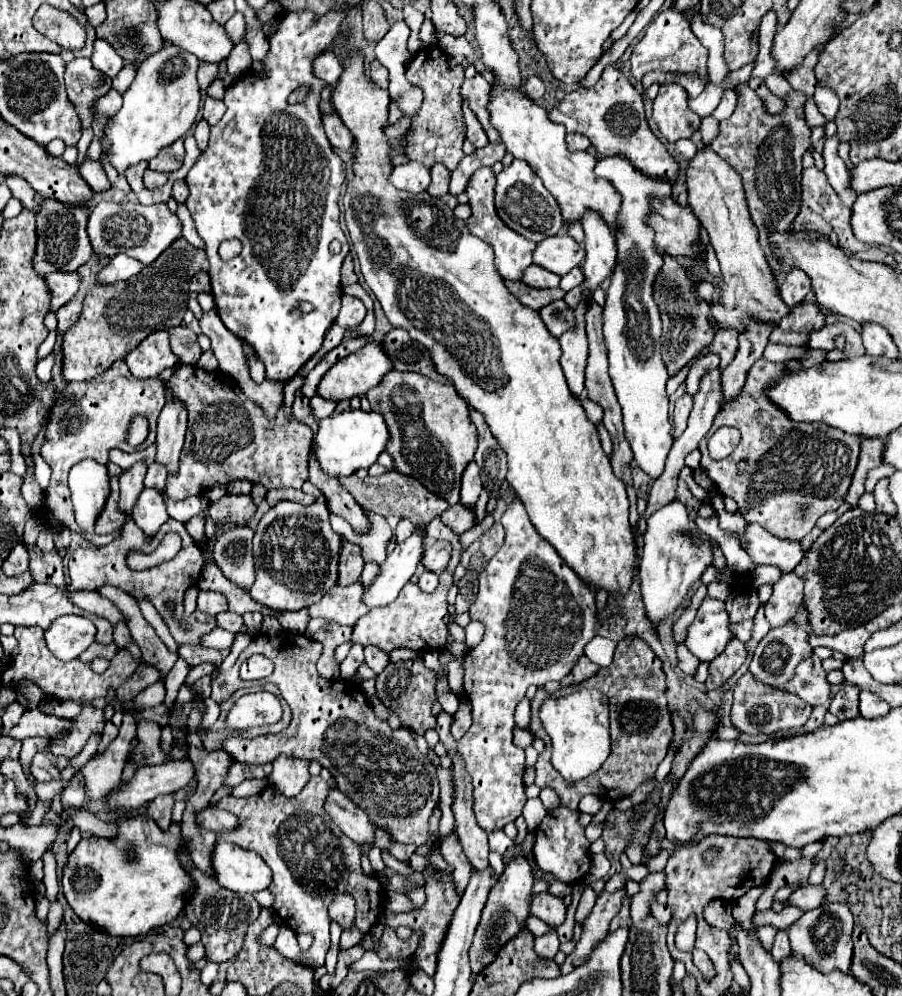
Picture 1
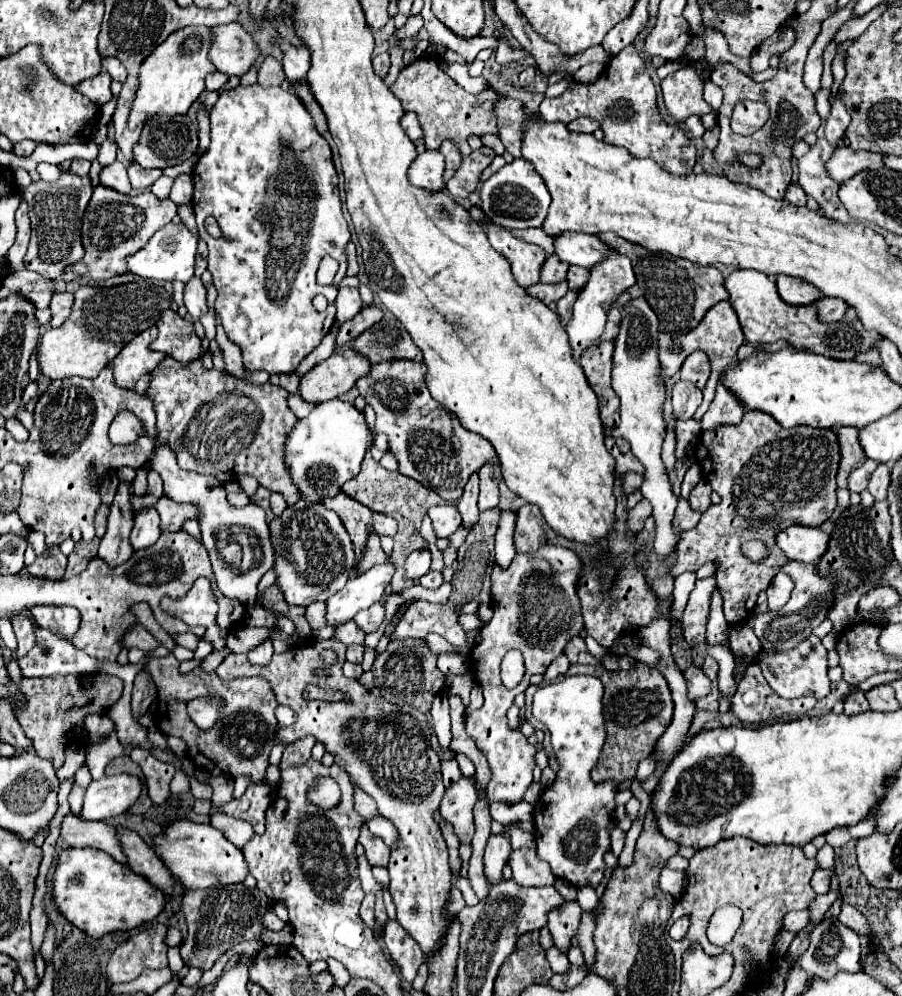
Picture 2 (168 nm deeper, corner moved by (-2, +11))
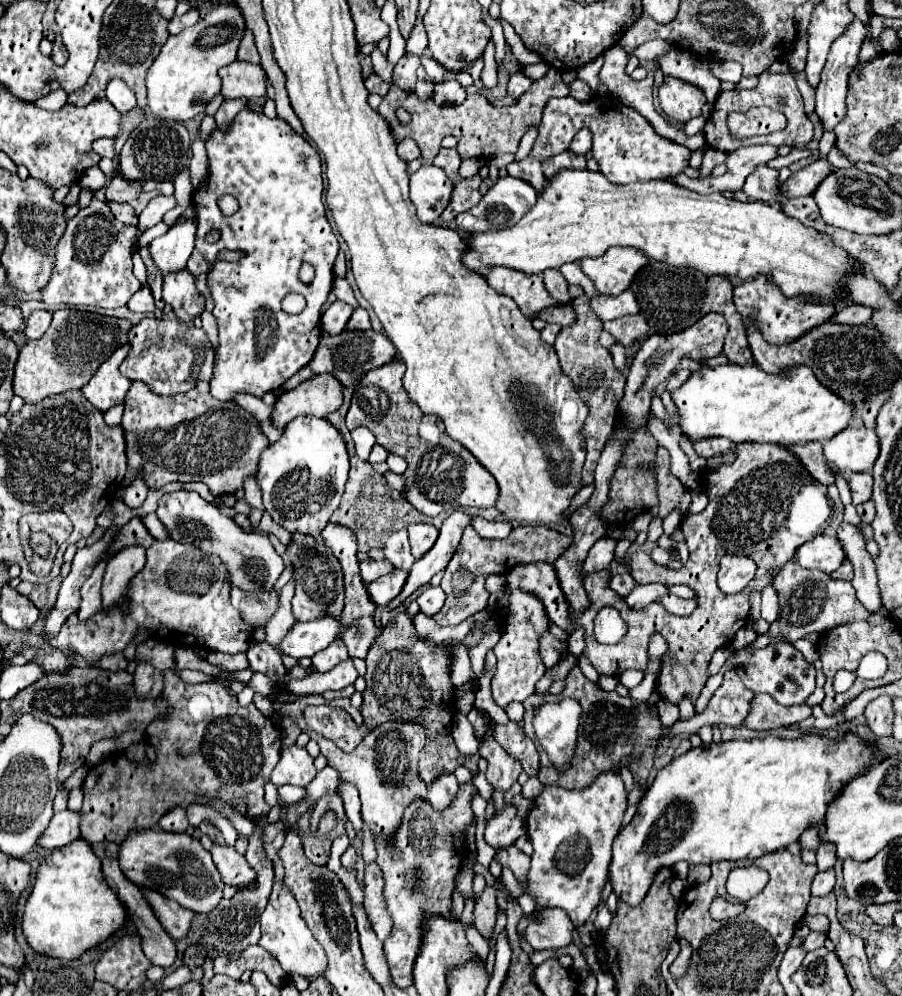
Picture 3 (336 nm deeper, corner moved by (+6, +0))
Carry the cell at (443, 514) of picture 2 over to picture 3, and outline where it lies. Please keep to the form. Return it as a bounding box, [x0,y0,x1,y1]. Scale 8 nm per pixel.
[408,524,438,560]

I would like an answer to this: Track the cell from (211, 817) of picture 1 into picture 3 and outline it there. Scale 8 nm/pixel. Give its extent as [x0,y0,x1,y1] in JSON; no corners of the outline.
[210,846,258,890]

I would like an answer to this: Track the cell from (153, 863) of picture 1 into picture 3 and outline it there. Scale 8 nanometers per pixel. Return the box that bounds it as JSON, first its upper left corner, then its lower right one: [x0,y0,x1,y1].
[22,810,126,960]

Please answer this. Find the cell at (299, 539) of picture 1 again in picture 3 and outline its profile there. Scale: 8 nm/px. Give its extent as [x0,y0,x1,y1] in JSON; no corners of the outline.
[286,534,344,622]

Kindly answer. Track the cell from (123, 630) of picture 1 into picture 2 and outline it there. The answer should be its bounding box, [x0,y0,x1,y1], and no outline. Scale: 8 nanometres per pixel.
[122,625,160,653]

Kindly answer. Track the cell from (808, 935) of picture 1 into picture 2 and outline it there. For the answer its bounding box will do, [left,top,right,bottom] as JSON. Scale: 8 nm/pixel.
[796,919,862,979]

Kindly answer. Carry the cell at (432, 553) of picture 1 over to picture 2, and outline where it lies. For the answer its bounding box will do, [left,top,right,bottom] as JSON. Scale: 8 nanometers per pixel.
[404,549,432,579]

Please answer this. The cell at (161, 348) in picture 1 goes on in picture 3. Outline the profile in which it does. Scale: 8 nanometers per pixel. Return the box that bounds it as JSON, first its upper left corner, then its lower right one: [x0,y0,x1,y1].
[80,346,132,412]

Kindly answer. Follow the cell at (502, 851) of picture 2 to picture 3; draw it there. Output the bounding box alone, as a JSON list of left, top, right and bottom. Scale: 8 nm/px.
[484,804,526,848]

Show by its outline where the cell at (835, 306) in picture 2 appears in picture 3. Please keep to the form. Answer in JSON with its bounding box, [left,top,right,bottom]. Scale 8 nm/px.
[832,304,872,324]

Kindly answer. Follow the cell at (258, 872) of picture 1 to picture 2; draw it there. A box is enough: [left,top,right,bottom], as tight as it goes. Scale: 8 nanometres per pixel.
[156,821,248,889]

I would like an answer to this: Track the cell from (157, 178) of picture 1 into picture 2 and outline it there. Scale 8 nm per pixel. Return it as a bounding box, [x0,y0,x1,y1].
[128,163,162,189]

